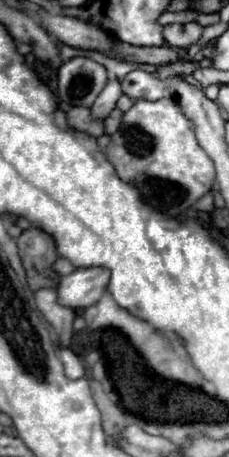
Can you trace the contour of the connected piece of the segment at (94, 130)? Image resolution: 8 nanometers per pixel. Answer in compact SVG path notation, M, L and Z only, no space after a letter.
M72 107L68 111L68 123L78 129L78 131L86 131L94 137L102 137L104 135L104 121L96 123L96 119L92 119L92 111L90 107Z

